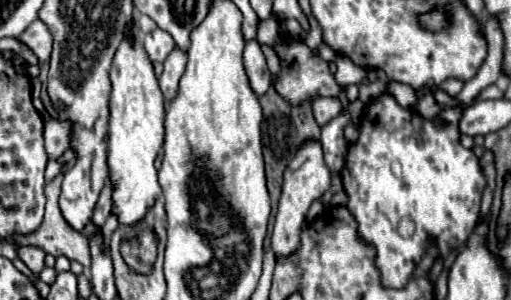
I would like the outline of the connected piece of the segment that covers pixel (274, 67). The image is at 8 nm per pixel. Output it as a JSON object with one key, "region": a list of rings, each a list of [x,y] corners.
{"region":[[[262,47],[262,51],[264,51],[264,55],[266,55],[266,61],[268,61],[270,73],[272,73],[272,75],[276,75],[276,73],[280,71],[280,59],[278,59],[278,55],[274,53],[274,49],[272,49],[272,47]]]}

